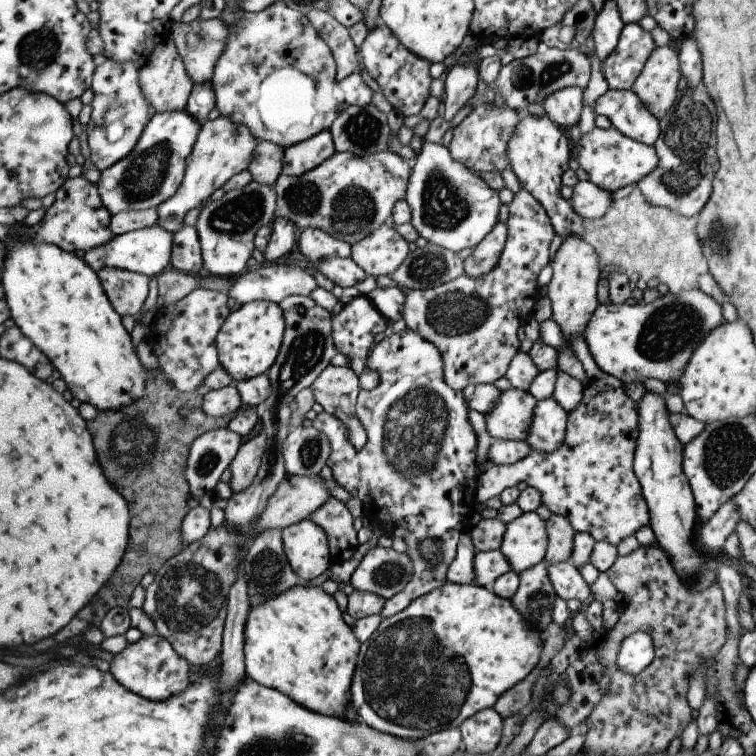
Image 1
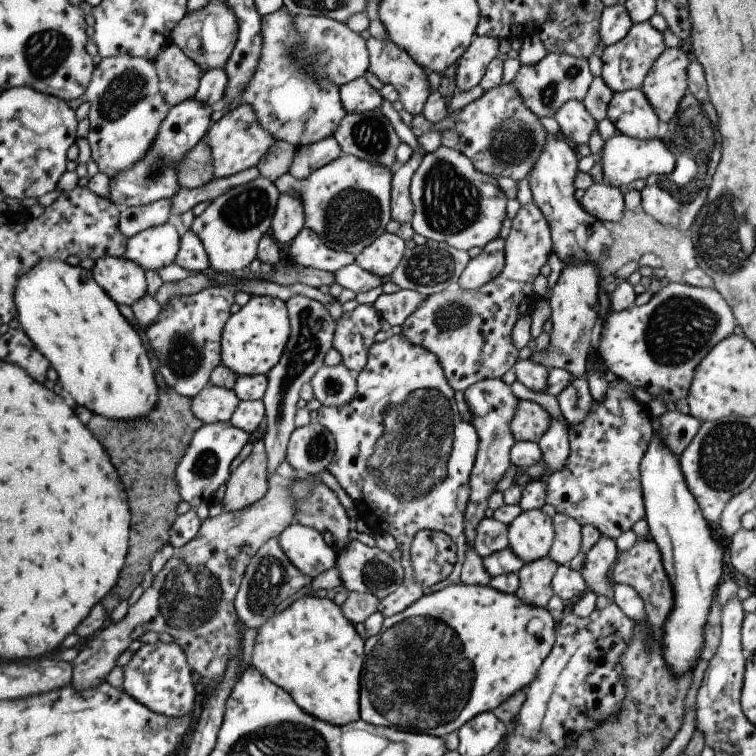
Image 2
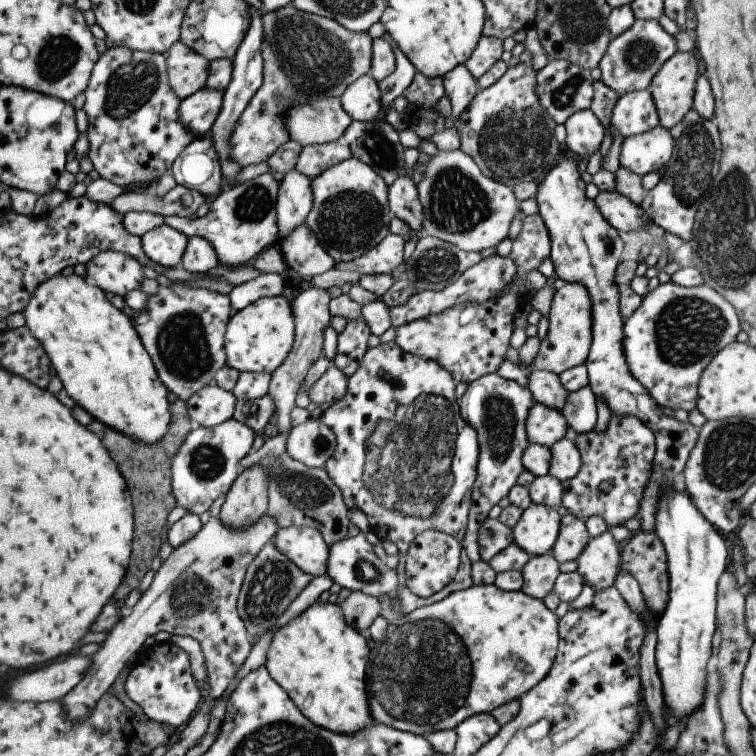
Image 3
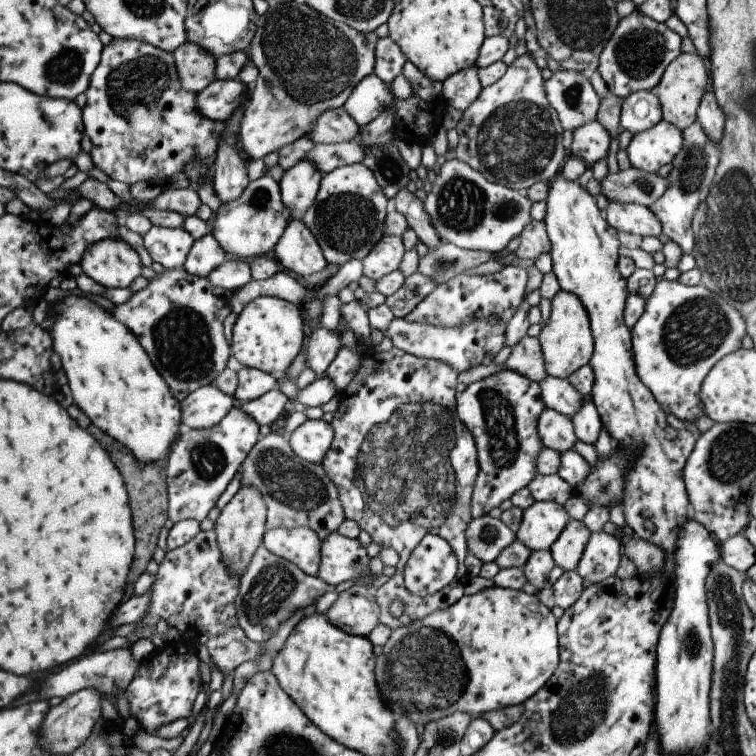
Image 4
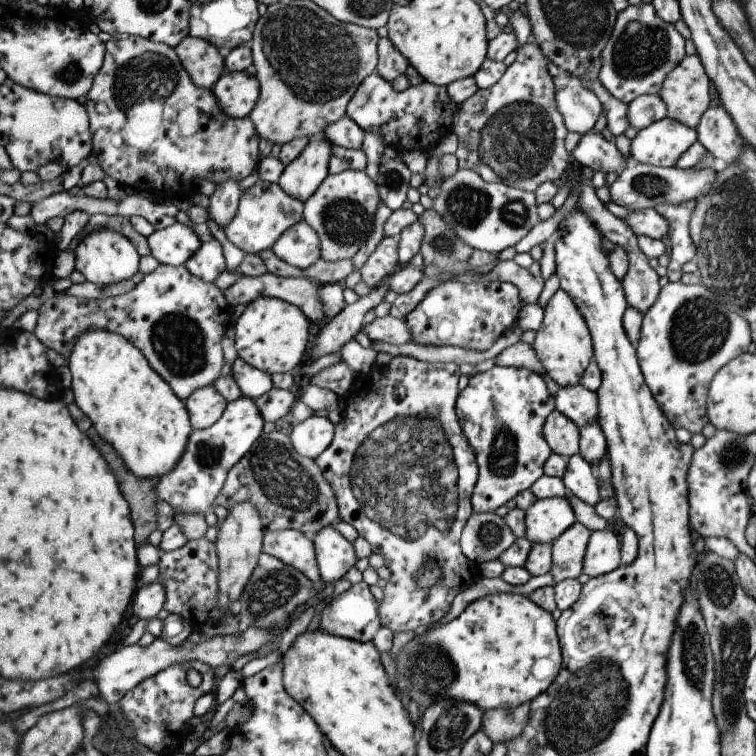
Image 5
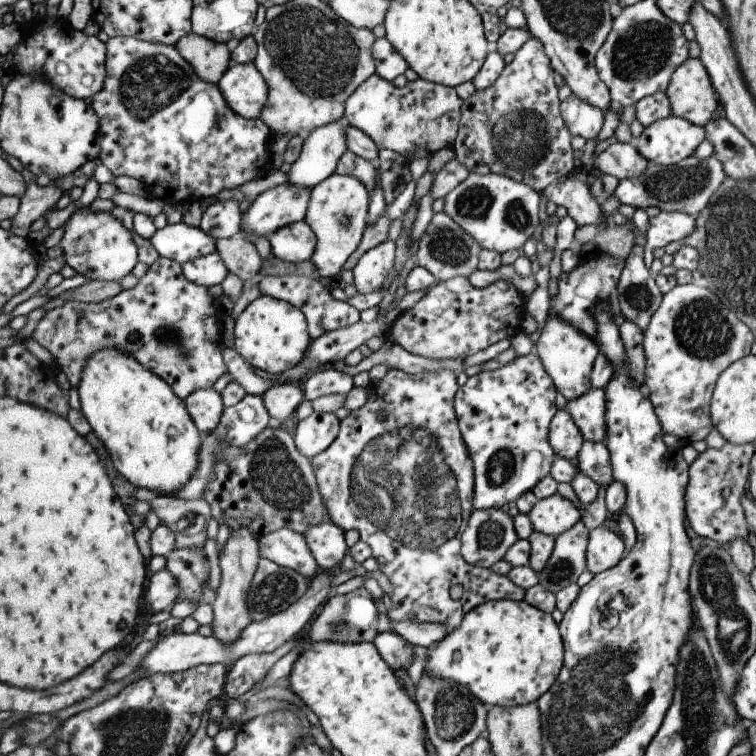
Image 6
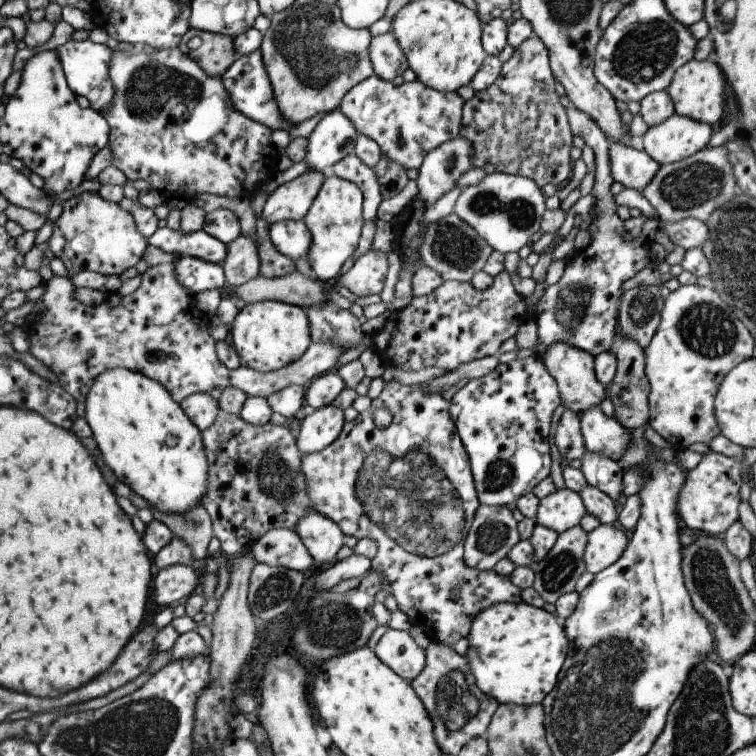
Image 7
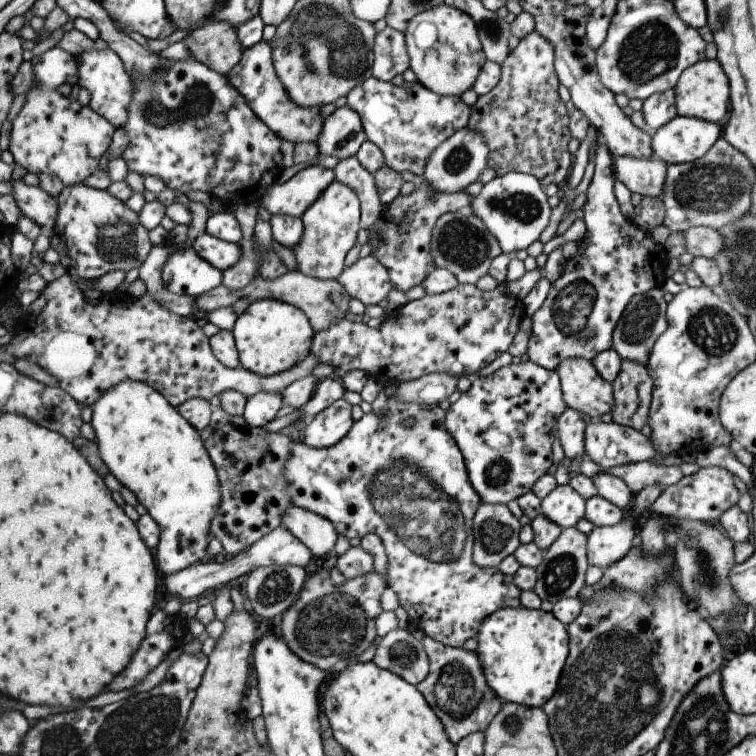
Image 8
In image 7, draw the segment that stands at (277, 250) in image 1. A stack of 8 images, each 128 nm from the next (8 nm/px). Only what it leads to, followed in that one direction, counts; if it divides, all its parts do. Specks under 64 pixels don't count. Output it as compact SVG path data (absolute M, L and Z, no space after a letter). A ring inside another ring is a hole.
M337 108L324 114L307 136L305 158L308 170L328 173L341 158L350 155L355 148L359 132Z

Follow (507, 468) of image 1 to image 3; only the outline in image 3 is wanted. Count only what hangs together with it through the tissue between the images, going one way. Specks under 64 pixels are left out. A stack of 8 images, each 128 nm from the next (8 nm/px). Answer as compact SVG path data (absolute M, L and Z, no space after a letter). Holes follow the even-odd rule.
M611 415L605 432L593 429L587 434L577 433L572 442L579 450L581 466L573 478L561 482L560 505L582 521L587 516L601 516L608 528L623 526L639 512L655 452L653 433L635 416Z

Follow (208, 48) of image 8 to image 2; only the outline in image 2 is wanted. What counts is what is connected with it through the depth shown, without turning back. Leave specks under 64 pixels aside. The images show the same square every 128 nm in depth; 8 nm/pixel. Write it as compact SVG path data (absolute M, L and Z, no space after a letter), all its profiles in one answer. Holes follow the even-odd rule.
M169 43L153 59L157 72L157 88L166 104L175 106L195 96L201 78L197 62L193 62L185 49Z

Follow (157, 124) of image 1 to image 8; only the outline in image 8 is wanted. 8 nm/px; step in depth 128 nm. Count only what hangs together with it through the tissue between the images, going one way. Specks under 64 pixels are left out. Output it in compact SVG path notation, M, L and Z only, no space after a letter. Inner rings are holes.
M262 39L242 49L239 62L226 74L226 79L231 86L243 96L245 104L251 108L251 112L269 127L281 140L290 140L293 143L312 142L316 144L317 136L321 132L323 118L320 117L320 107L301 108L293 104L281 84L281 80L275 76L271 60L271 48L268 42Z

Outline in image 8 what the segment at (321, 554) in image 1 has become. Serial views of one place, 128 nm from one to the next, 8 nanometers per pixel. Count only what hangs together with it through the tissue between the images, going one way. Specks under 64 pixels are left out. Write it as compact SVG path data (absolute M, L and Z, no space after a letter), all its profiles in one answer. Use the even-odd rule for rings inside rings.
M281 526L271 530L254 542L248 549L232 556L222 556L219 558L208 558L201 562L189 565L179 572L173 572L169 576L164 576L163 586L165 590L173 597L185 598L185 600L193 601L199 596L203 596L207 590L218 590L227 582L235 580L245 573L251 572L255 567L271 566L272 564L285 566L301 566L304 567L309 562L311 554L302 542L297 540L286 528Z

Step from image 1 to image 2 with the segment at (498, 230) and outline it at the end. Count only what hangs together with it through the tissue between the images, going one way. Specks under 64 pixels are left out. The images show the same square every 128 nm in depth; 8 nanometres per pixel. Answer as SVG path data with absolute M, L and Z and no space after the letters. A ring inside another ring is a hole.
M499 237L482 246L481 252L470 258L461 271L459 278L457 278L456 288L475 290L480 286L485 286L489 280L493 280L505 266L503 249L504 240Z

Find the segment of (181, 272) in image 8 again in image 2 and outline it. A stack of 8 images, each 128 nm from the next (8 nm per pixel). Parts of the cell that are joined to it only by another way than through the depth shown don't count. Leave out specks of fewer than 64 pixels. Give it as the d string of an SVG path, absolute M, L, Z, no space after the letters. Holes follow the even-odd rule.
M185 231L179 237L179 250L175 255L174 263L185 270L197 273L210 270L207 254L193 231Z

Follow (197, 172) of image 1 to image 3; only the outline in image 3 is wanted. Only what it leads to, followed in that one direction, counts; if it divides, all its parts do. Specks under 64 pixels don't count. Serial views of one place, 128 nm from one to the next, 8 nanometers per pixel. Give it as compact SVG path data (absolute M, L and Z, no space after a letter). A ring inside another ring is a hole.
M291 3L277 10L262 12L261 24L263 80L257 92L253 94L253 98L249 100L249 104L243 108L229 136L229 146L231 146L229 158L241 167L266 161L279 146L289 140L289 134L283 122L283 114L287 112L289 106L305 105L311 98L319 95L339 98L344 88L360 76L369 74L370 69L372 38L367 32L351 32L334 20L297 10Z

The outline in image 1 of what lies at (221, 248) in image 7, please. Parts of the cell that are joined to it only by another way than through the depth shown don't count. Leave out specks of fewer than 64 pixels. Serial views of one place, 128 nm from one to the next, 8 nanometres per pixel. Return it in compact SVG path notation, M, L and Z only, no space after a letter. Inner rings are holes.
M155 224L125 234L113 235L107 244L86 250L82 259L93 272L101 270L103 266L111 266L111 268L137 272L137 274L143 274L149 278L170 268L171 242L173 242L173 233L167 232L165 228Z

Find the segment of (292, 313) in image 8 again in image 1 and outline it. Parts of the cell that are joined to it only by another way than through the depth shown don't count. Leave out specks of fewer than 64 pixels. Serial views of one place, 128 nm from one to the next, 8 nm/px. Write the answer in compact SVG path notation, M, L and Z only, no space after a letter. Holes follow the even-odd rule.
M263 300L243 303L227 315L215 337L219 366L234 382L266 373L279 354L284 330L283 312L278 303Z

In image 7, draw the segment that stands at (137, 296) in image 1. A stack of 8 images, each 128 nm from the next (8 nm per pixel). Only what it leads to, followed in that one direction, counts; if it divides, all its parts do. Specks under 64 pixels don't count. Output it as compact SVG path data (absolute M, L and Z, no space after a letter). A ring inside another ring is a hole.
M84 191L65 200L61 207L60 215L52 222L52 233L46 243L53 256L63 262L69 278L81 270L99 272L104 276L119 275L141 260L147 245L146 239L137 232L131 213L123 210L118 203L107 202L96 192Z

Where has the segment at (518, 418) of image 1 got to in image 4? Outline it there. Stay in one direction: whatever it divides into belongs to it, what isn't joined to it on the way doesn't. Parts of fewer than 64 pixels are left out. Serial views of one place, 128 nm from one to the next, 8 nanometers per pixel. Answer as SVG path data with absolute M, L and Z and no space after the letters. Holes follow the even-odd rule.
M547 407L537 418L536 430L543 447L555 450L559 454L571 450L576 441L570 417Z

